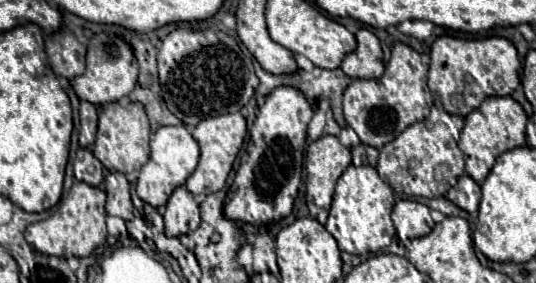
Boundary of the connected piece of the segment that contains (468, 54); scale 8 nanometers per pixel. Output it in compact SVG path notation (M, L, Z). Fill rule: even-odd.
M438 36L430 48L428 86L434 90L446 112L466 116L486 96L510 96L520 84L520 60L514 44L500 36L482 40L466 40L454 36Z

